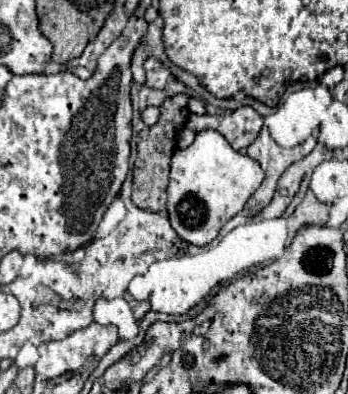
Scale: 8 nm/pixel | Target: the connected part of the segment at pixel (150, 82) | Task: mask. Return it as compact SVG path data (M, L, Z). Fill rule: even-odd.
M153 56L147 58L145 72L147 72L147 86L151 88L165 88L167 80L171 78L171 72Z

